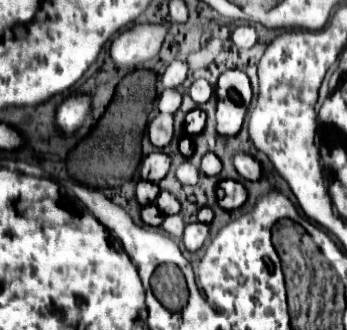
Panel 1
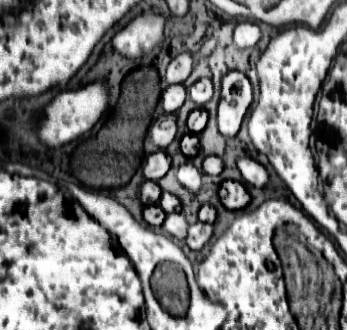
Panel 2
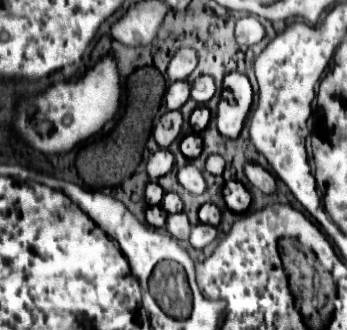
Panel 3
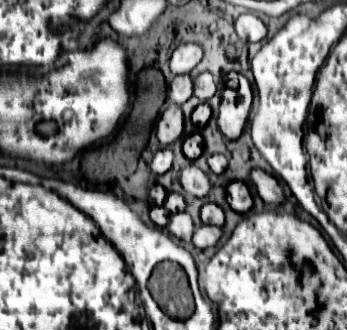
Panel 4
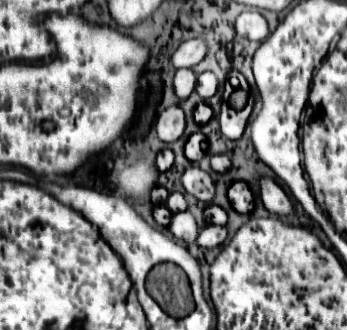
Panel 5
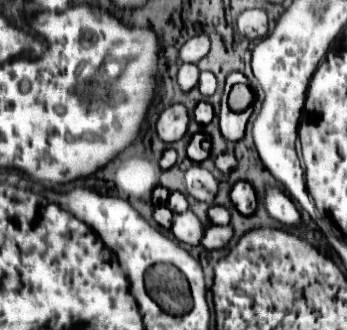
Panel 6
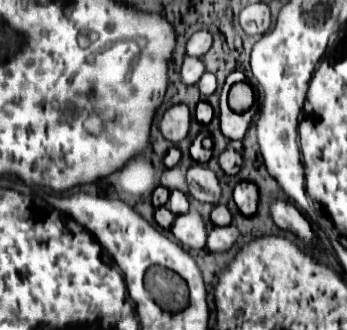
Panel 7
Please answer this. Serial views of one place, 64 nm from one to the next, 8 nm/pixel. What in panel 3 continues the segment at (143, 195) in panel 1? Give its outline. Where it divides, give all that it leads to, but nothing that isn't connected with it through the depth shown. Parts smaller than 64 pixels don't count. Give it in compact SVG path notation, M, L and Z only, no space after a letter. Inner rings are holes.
M150 182L146 186L146 202L150 206L154 206L154 204L158 206L162 202L162 196L164 196L164 190L162 190L162 186L158 182Z

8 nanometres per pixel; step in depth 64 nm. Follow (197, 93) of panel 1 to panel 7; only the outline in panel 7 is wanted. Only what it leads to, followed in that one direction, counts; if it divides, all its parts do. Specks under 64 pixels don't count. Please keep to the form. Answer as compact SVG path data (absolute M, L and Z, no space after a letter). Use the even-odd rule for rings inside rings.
M206 72L206 74L200 78L198 88L200 88L200 92L202 92L204 96L210 96L210 94L216 90L216 76L210 74L210 72Z

